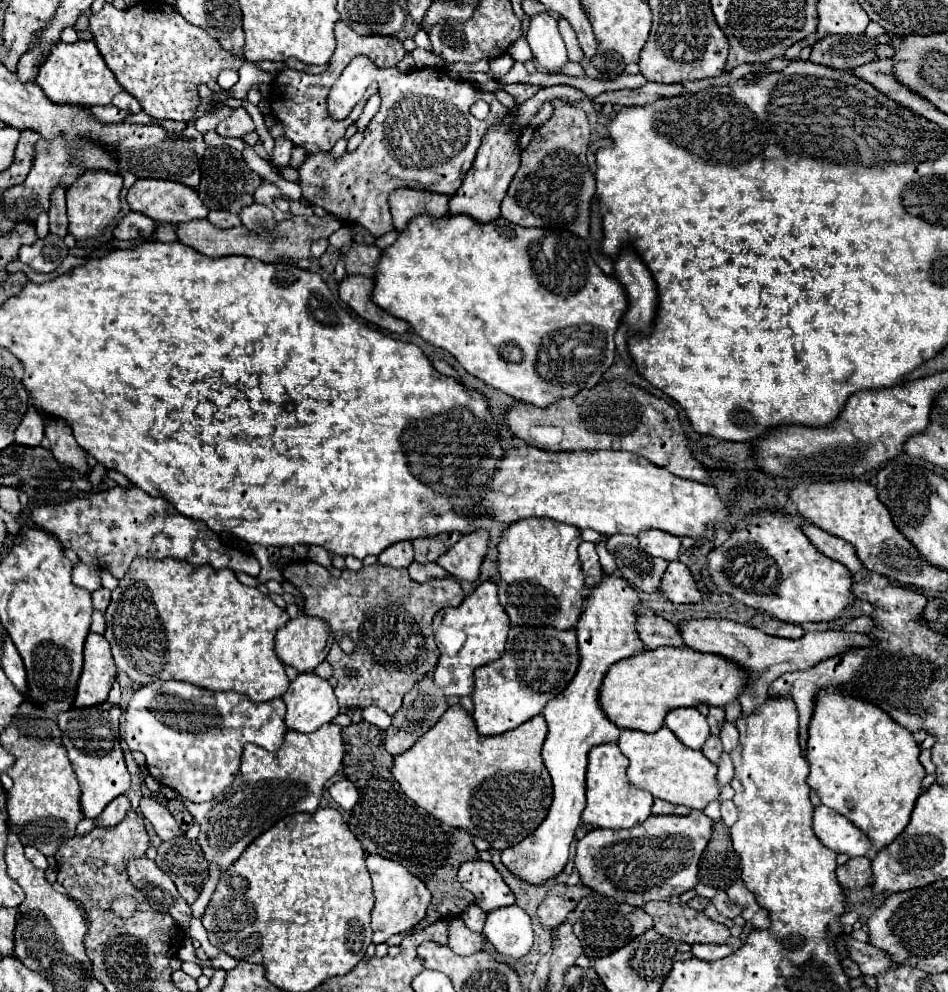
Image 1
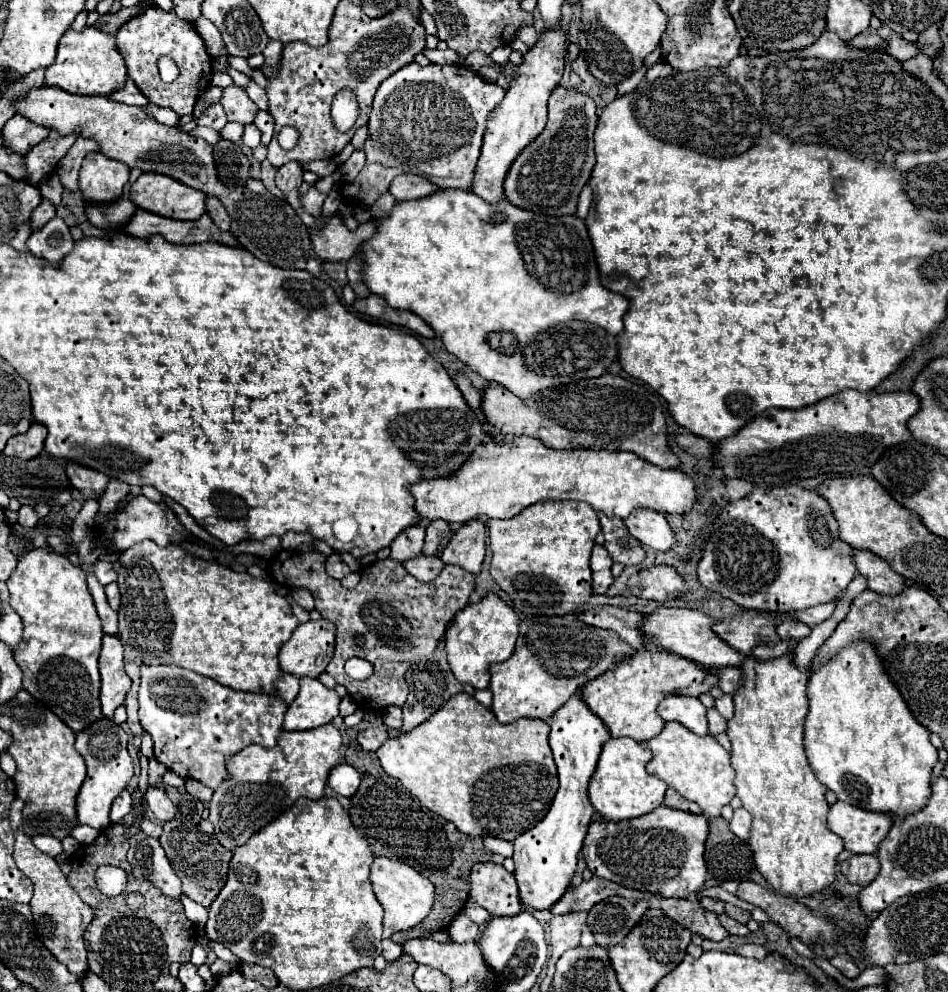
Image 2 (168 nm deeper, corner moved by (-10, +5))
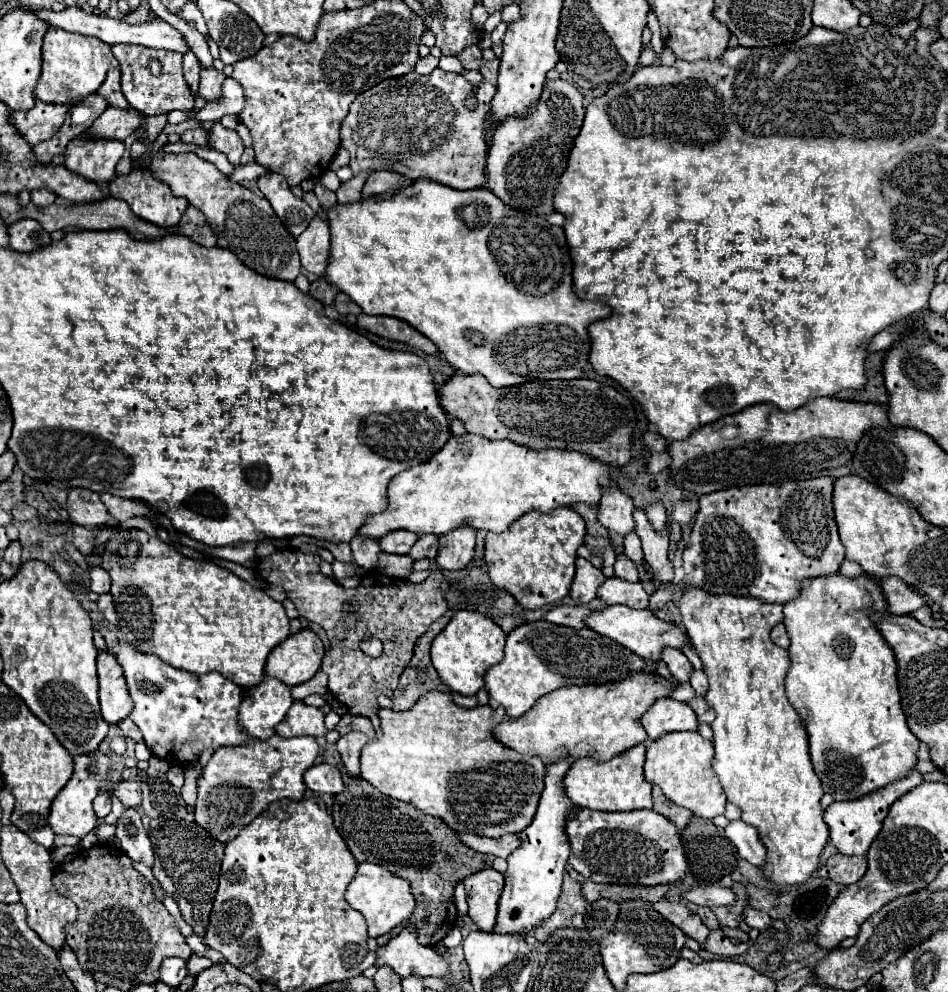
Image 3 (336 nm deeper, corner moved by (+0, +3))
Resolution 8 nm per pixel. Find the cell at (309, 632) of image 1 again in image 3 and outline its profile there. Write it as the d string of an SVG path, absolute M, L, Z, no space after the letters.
M302 628L270 652L264 672L288 686L296 686L310 680L320 670L322 656L322 640L310 628Z

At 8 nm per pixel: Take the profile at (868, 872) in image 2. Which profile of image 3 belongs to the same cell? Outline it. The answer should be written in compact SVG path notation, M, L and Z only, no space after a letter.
M834 854L832 858L828 858L826 862L828 868L828 876L842 886L854 884L858 882L868 868L866 856L844 856L844 854Z

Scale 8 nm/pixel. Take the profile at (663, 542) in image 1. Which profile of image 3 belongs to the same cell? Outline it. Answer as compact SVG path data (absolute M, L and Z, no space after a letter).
M618 488L604 490L604 496L600 500L598 510L600 510L598 520L608 530L618 532L620 536L626 536L626 534L636 530L636 522L634 522L636 508L632 504L632 498L626 496L624 492L620 492Z

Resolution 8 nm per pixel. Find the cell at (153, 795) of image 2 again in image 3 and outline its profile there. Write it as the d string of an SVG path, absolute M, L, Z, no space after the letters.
M122 780L112 786L112 794L120 798L126 808L140 808L142 806L142 790L134 780Z

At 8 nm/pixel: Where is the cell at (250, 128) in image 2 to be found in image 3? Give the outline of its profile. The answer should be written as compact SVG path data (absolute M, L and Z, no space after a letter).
M220 122L210 130L210 146L218 152L224 152L234 166L238 166L240 156L244 152L244 142L238 132L224 128Z

